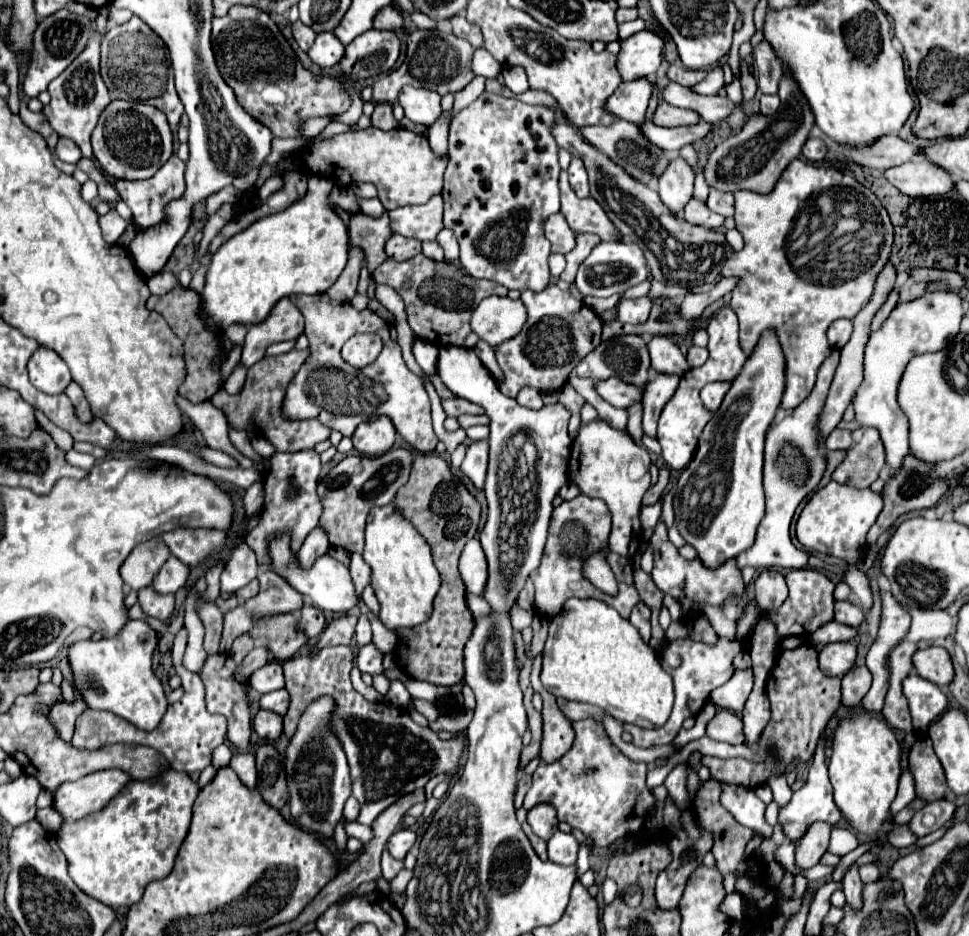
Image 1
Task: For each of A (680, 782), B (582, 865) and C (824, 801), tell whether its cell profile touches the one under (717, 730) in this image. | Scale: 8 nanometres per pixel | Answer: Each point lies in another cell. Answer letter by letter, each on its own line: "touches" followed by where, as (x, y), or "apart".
A: apart
B: apart
C: apart

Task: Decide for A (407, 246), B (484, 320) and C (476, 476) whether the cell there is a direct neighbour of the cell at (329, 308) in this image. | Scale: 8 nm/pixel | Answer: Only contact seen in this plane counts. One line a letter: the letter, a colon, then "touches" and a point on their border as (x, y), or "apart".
A: apart
B: apart
C: apart

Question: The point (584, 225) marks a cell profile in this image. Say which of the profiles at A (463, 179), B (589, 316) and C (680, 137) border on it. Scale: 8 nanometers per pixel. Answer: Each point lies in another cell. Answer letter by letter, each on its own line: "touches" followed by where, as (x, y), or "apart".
A: touches (559, 191)
B: apart
C: apart

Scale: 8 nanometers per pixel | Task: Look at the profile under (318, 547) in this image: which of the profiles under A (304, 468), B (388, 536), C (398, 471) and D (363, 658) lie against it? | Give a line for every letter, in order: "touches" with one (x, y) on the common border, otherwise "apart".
A: touches (306, 536)
B: apart
C: touches (327, 533)
D: apart

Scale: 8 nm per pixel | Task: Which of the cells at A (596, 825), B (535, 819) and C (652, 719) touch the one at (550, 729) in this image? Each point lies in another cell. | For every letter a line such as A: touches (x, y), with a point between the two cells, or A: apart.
A: touches (567, 751)
B: apart
C: touches (540, 680)

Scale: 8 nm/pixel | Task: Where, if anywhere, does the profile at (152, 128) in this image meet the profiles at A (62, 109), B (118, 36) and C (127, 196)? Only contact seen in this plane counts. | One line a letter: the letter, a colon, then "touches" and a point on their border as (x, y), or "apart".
A: touches (95, 127)
B: touches (151, 106)
C: touches (149, 177)

